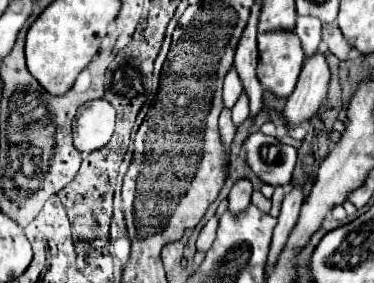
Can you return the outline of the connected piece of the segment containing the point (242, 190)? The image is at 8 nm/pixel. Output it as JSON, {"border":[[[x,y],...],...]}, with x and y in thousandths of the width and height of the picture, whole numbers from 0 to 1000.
{"border":[[[658,633],[631,640],[631,654],[620,661],[615,689],[610,689],[610,746],[620,760],[636,760],[658,739],[658,724],[668,724],[668,689],[674,689],[674,647]]]}

